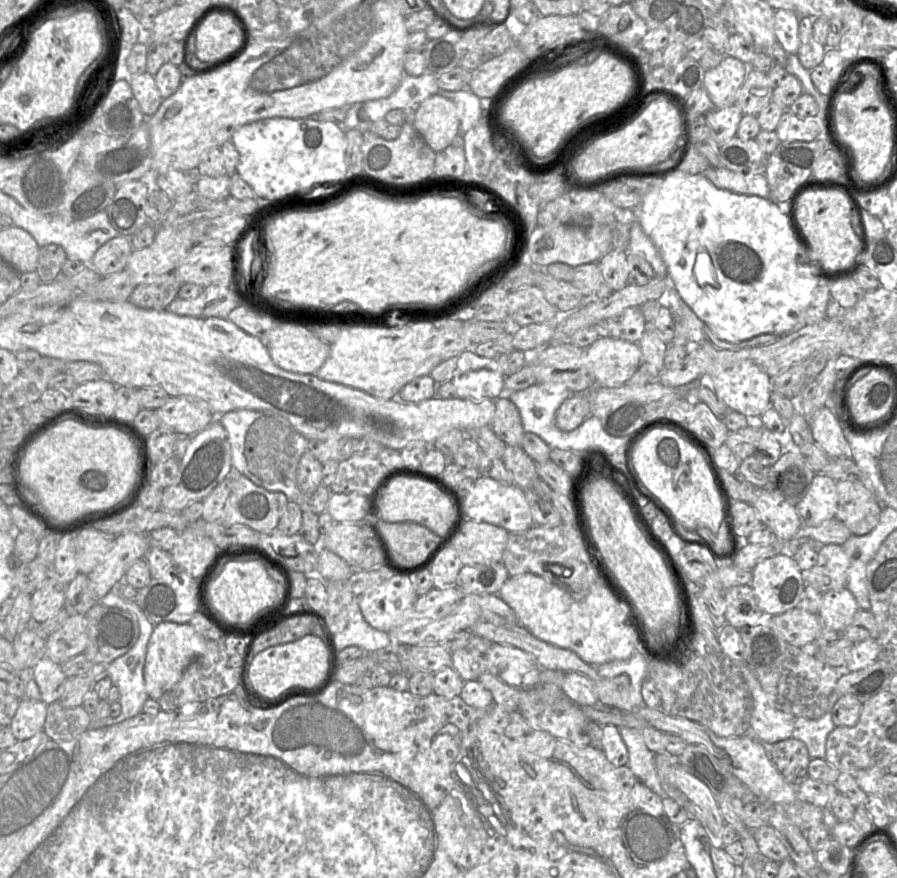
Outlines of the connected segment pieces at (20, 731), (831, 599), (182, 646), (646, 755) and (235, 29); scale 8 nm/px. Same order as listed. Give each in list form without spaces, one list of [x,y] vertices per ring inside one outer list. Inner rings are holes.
[[[22,698],[9,727],[15,738],[23,741],[43,730],[46,715],[44,702]]]
[[[845,587],[823,594],[818,616],[823,626],[842,633],[852,623],[858,610],[855,597]]]
[[[161,622],[155,624],[148,642],[144,682],[148,697],[159,700],[182,678],[189,664],[204,654],[208,640],[199,634],[189,623]]]
[[[618,727],[628,750],[628,767],[649,789],[664,796],[655,764],[655,753],[648,749],[641,730]]]
[[[224,14],[210,15],[200,26],[191,48],[204,62],[220,62],[235,54],[244,44],[245,33]]]

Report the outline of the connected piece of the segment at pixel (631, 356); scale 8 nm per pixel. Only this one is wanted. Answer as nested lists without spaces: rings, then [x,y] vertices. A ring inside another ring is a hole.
[[[613,337],[598,338],[585,350],[585,364],[596,384],[615,388],[625,385],[641,364],[637,343]]]

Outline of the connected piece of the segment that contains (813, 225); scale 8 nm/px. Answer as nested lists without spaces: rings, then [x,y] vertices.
[[[808,190],[798,199],[797,220],[808,237],[816,256],[823,265],[834,270],[851,263],[858,248],[858,236],[854,228],[850,203],[839,190]]]

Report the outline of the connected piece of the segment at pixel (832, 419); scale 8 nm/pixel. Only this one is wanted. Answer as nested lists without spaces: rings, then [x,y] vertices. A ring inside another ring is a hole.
[[[825,406],[818,410],[808,424],[814,443],[830,458],[850,457],[849,443],[831,408]]]

